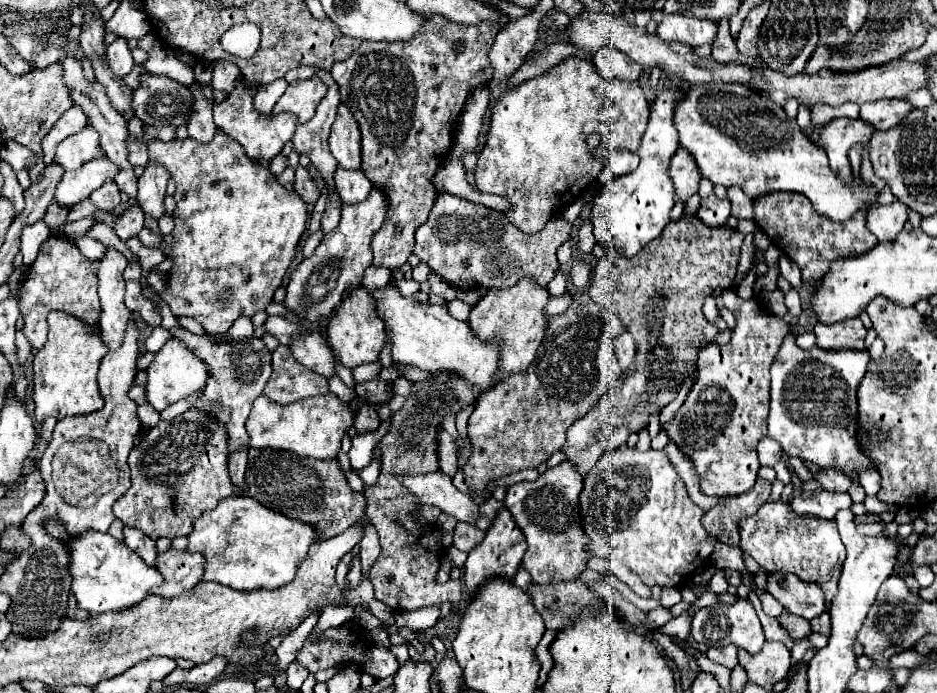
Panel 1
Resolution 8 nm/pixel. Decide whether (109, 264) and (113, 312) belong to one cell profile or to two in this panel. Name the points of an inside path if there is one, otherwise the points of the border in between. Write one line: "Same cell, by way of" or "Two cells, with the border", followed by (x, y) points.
Same cell, by way of (106, 288)

